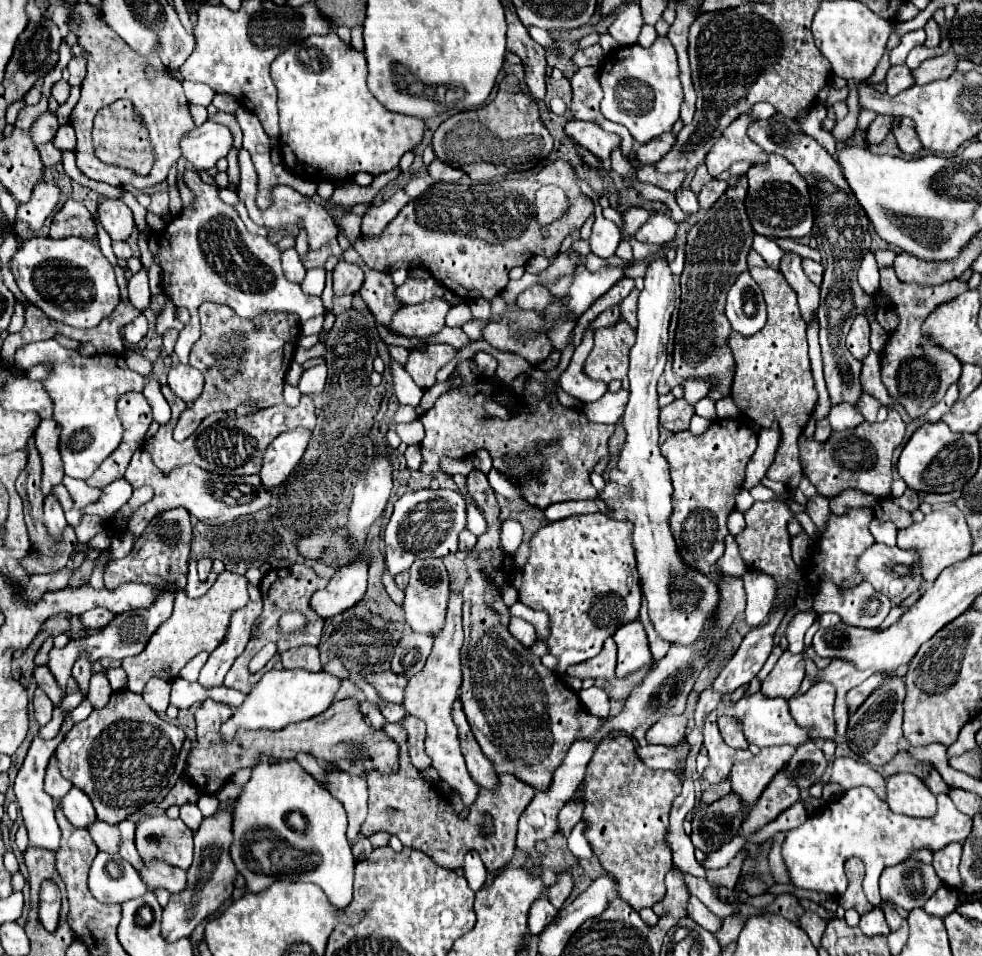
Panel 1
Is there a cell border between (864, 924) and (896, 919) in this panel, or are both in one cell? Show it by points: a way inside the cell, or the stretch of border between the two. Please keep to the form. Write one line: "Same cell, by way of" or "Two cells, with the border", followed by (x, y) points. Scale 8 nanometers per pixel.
Two cells, with the border (882, 909), (887, 925), (890, 927), (890, 932)

